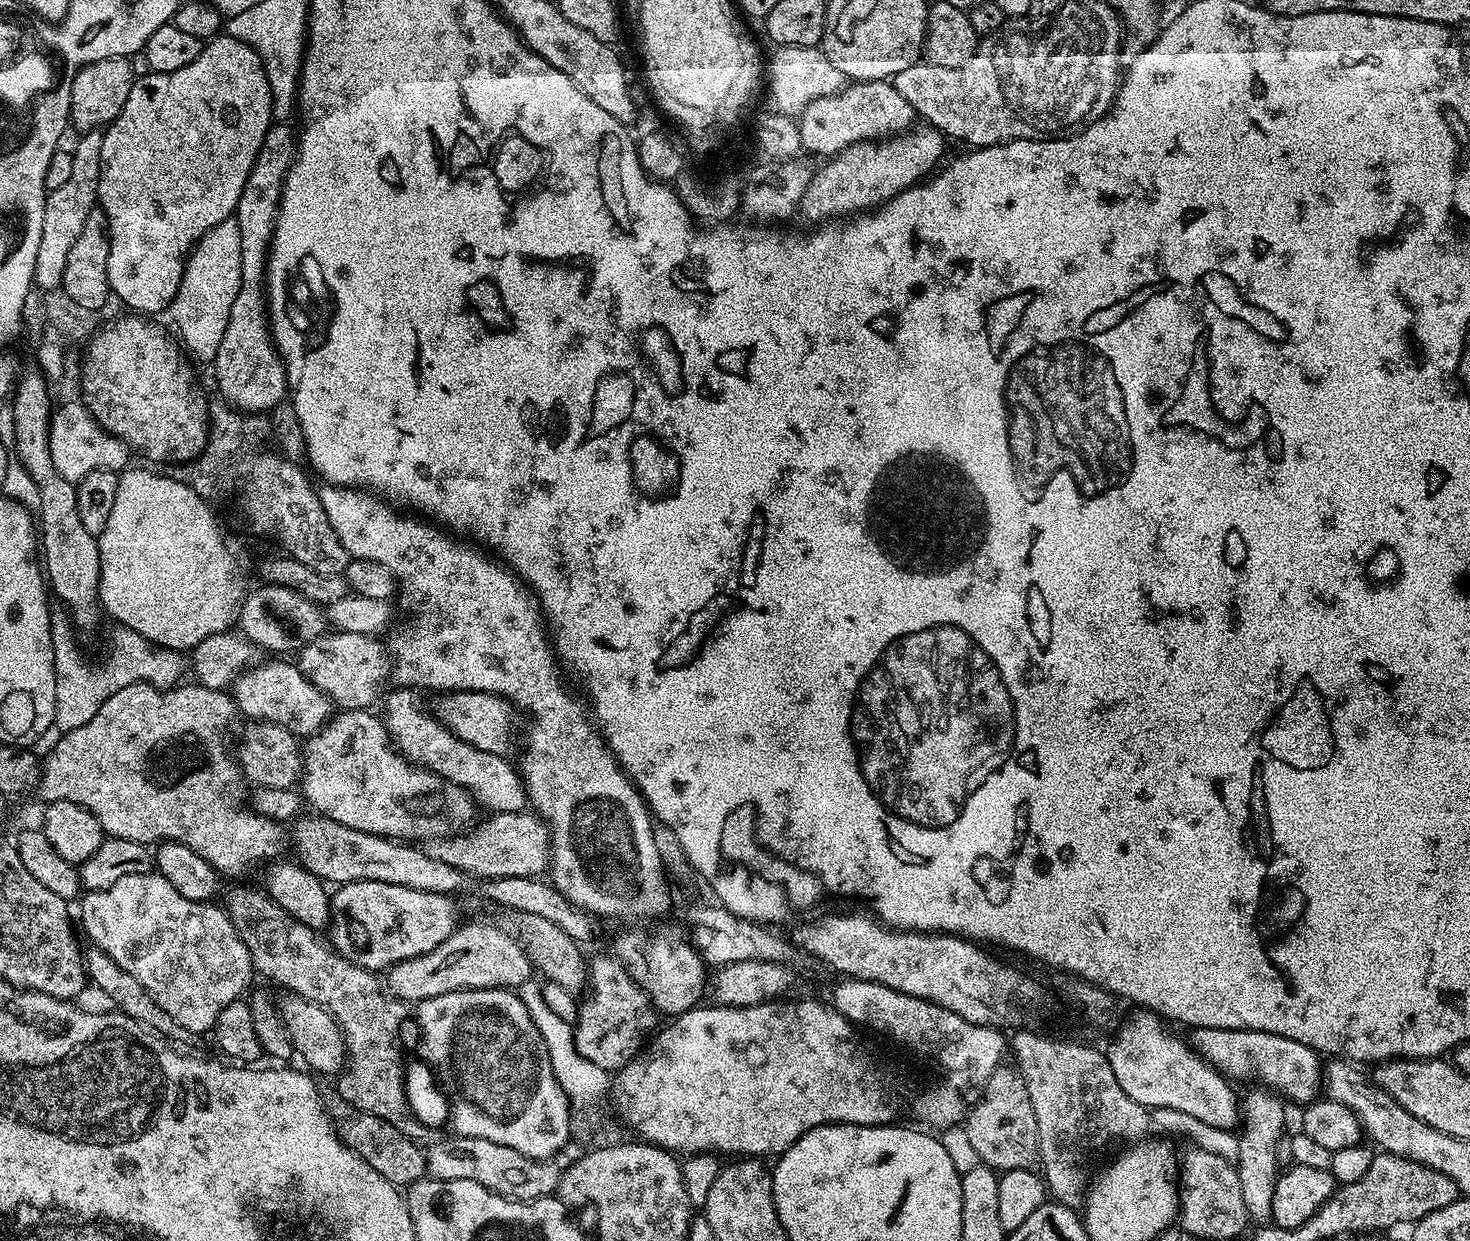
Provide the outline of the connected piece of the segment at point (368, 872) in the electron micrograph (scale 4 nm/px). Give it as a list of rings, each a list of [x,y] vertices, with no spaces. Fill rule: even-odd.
[[[311,815],[300,816],[292,825],[297,824],[290,828],[290,836],[296,839],[299,863],[329,885],[339,886],[359,880],[390,882],[391,885],[410,886],[423,892],[451,895],[466,881],[462,871],[442,863],[433,855],[424,854],[414,848],[415,845],[342,826],[328,816]]]

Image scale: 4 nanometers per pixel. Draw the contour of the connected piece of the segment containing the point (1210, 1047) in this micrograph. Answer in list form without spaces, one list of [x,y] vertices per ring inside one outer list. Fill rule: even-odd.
[[[1193,1028],[1186,1040],[1191,1051],[1229,1081],[1257,1080],[1257,1085],[1299,1106],[1307,1106],[1321,1095],[1321,1053],[1302,1042],[1269,1032],[1239,1032],[1229,1028]]]

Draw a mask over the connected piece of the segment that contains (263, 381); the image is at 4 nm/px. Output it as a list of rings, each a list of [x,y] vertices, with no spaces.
[[[276,122],[269,127],[266,138],[262,138],[262,146],[258,150],[258,158],[254,158],[254,166],[250,170],[250,178],[246,178],[246,186],[242,190],[242,198],[238,202],[234,218],[238,222],[238,230],[242,233],[242,278],[240,279],[240,289],[238,298],[234,298],[234,306],[230,306],[230,322],[226,322],[226,335],[222,337],[222,342],[218,345],[218,354],[214,361],[216,367],[216,384],[220,387],[219,395],[227,400],[233,408],[239,408],[242,412],[251,412],[253,414],[271,413],[271,408],[276,408],[280,403],[285,403],[286,393],[288,391],[288,379],[284,373],[284,362],[277,352],[275,344],[272,342],[272,330],[268,327],[268,302],[266,299],[266,273],[268,271],[268,254],[272,246],[272,235],[276,233],[276,214],[280,211],[280,195],[284,193],[284,180],[288,176],[288,171],[292,169],[292,162],[296,158],[296,145],[298,136],[295,131],[288,129],[289,125],[284,122]]]

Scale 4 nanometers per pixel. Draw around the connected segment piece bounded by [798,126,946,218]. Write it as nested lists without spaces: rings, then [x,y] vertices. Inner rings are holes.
[[[913,126],[907,132],[875,142],[852,144],[838,155],[825,159],[821,163],[824,165],[813,171],[812,184],[800,200],[799,211],[808,216],[824,216],[820,218],[848,218],[875,209],[905,188],[921,183],[945,159],[946,142],[945,134],[939,129],[923,127]]]

